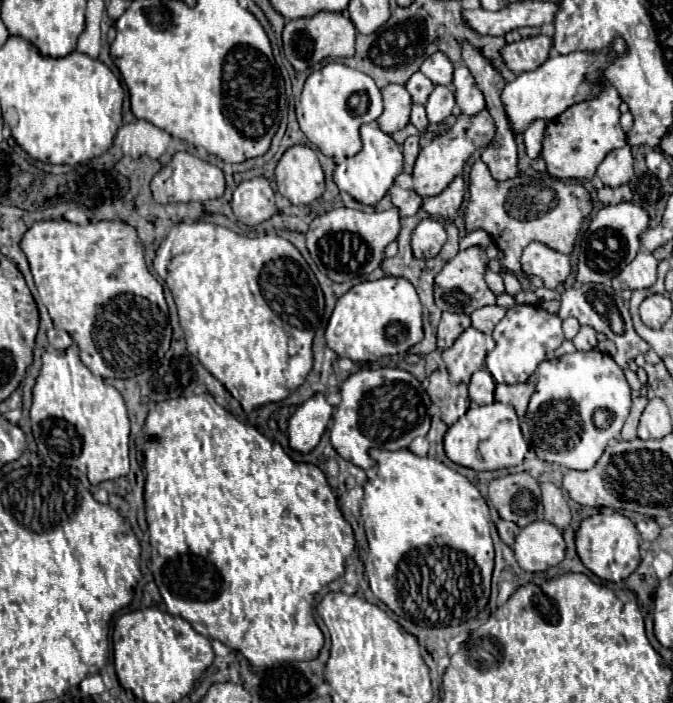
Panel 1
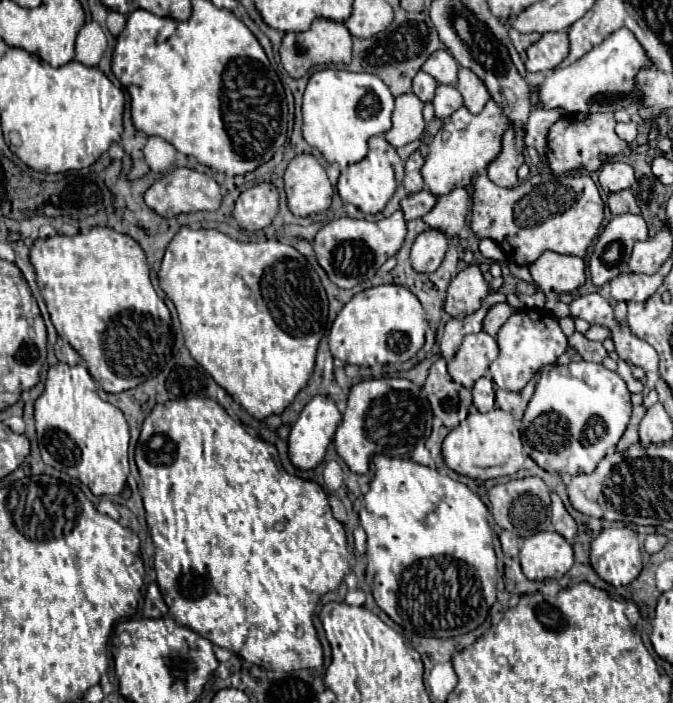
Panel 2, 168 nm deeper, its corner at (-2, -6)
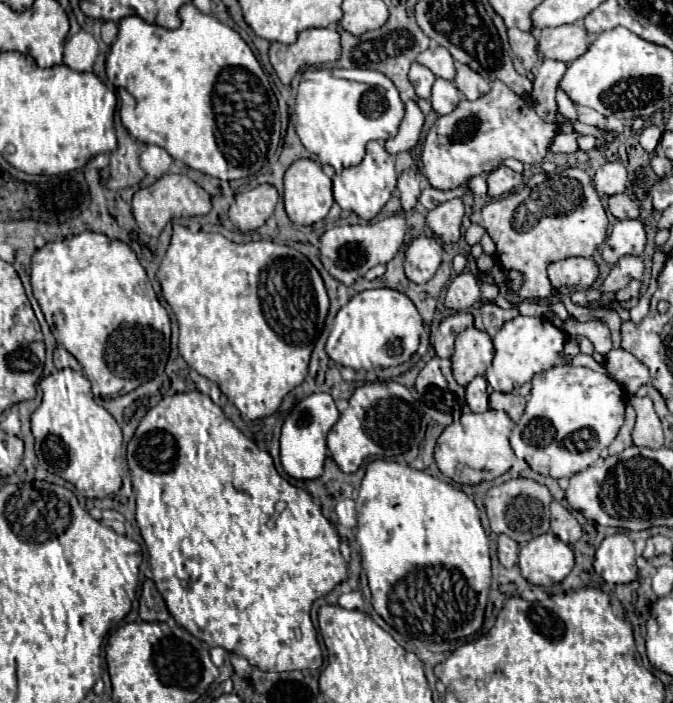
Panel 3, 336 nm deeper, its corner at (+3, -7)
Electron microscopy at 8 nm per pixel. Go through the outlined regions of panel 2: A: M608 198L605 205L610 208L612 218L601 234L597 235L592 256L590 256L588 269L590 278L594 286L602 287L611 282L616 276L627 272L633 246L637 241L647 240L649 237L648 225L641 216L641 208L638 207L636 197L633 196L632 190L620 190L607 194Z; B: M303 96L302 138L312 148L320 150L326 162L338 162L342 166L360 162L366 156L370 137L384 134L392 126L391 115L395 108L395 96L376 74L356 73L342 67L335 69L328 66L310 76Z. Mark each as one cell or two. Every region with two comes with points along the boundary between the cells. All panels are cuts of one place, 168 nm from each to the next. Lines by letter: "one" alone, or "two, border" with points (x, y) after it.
A: two, border (640, 214), (625, 212), (613, 215)
B: one

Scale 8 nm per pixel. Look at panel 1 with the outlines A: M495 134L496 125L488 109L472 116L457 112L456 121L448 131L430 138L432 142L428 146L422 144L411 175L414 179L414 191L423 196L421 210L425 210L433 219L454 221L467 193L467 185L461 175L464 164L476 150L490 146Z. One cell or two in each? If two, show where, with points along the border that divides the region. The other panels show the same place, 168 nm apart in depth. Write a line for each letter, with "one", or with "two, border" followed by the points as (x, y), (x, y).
A: two, border (460, 175), (439, 193), (423, 199)

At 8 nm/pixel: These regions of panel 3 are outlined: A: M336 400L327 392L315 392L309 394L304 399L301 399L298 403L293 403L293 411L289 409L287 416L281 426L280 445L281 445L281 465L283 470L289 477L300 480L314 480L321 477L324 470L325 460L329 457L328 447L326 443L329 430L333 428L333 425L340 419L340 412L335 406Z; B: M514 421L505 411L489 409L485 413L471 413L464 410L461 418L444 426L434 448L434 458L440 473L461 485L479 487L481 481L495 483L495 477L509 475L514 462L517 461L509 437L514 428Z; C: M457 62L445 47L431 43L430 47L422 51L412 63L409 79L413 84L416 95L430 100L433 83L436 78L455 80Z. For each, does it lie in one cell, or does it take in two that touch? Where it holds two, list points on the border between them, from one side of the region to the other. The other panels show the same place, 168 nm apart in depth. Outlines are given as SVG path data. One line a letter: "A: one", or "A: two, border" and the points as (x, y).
A: one
B: one
C: two, border (415, 62), (426, 66), (436, 77)

